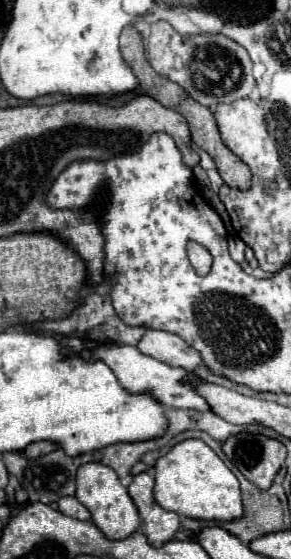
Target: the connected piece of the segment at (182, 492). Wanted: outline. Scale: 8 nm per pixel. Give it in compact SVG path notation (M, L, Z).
M199 438L175 444L155 462L155 500L165 510L199 520L235 520L243 514L241 492L235 474Z

